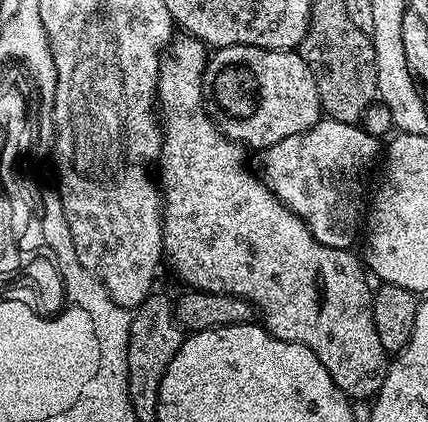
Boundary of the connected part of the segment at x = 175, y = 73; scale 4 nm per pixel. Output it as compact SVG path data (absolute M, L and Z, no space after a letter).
M179 33L174 36L169 47L169 54L159 65L159 90L157 92L157 103L161 108L161 126L163 129L163 144L159 150L157 168L157 182L163 196L163 254L165 263L175 270L175 275L181 282L187 283L188 288L196 291L208 291L209 293L225 293L236 295L245 302L250 303L252 308L257 309L258 318L267 332L281 341L289 341L297 345L305 345L305 349L313 349L313 353L325 365L325 369L333 377L333 381L343 390L343 394L352 400L370 400L381 389L383 378L387 372L389 353L381 345L381 337L377 337L377 329L373 325L373 309L371 308L371 296L373 292L366 284L367 271L364 264L350 250L342 251L321 245L311 235L311 230L298 219L290 209L278 199L267 187L258 174L255 175L243 164L244 148L240 144L231 142L230 139L219 132L216 120L208 115L205 106L203 93L203 70L207 68L209 58L208 48L199 39L193 38L186 33Z

